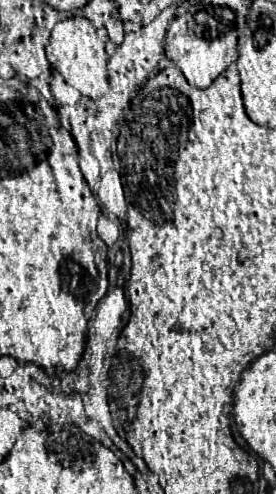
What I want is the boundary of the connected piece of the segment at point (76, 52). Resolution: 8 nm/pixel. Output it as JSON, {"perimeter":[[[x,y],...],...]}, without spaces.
{"perimeter":[[[85,17],[61,19],[55,23],[47,43],[47,61],[61,73],[61,77],[77,87],[83,95],[95,99],[101,97],[107,89],[107,53],[103,41],[97,37],[97,29]]]}

